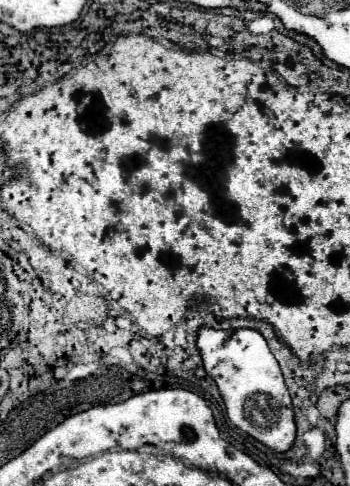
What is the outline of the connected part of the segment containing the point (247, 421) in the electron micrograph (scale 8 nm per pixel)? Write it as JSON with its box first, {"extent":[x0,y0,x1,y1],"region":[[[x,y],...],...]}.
{"extent":[198,327,296,453],"region":[[[202,327],[198,333],[198,349],[202,353],[206,373],[220,389],[230,421],[272,451],[286,453],[296,439],[294,409],[280,365],[270,353],[266,339],[254,329],[222,331]]]}

